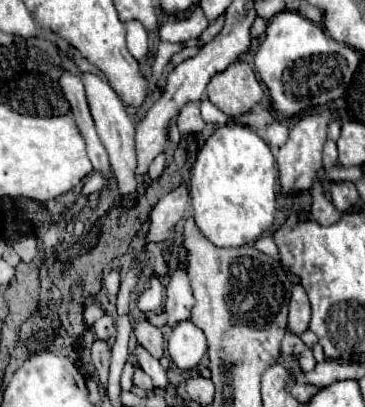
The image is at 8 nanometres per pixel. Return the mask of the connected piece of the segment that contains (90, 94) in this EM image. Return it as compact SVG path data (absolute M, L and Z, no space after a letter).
M85 73L83 75L83 85L87 91L87 99L89 99L89 107L91 107L91 115L97 127L97 135L109 155L109 163L113 169L113 175L117 179L117 189L121 195L133 193L137 189L137 179L135 179L135 167L137 167L137 157L135 157L135 125L129 119L119 95L105 83L101 81L97 75Z

